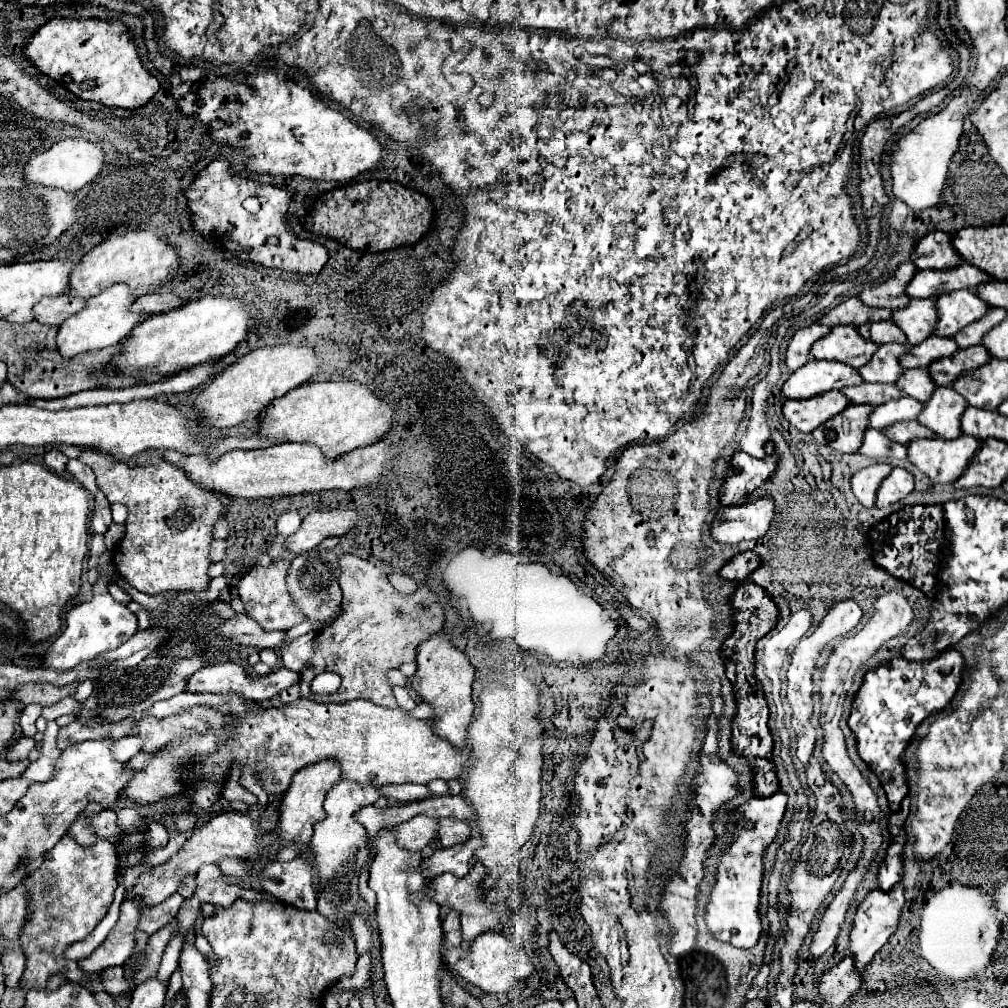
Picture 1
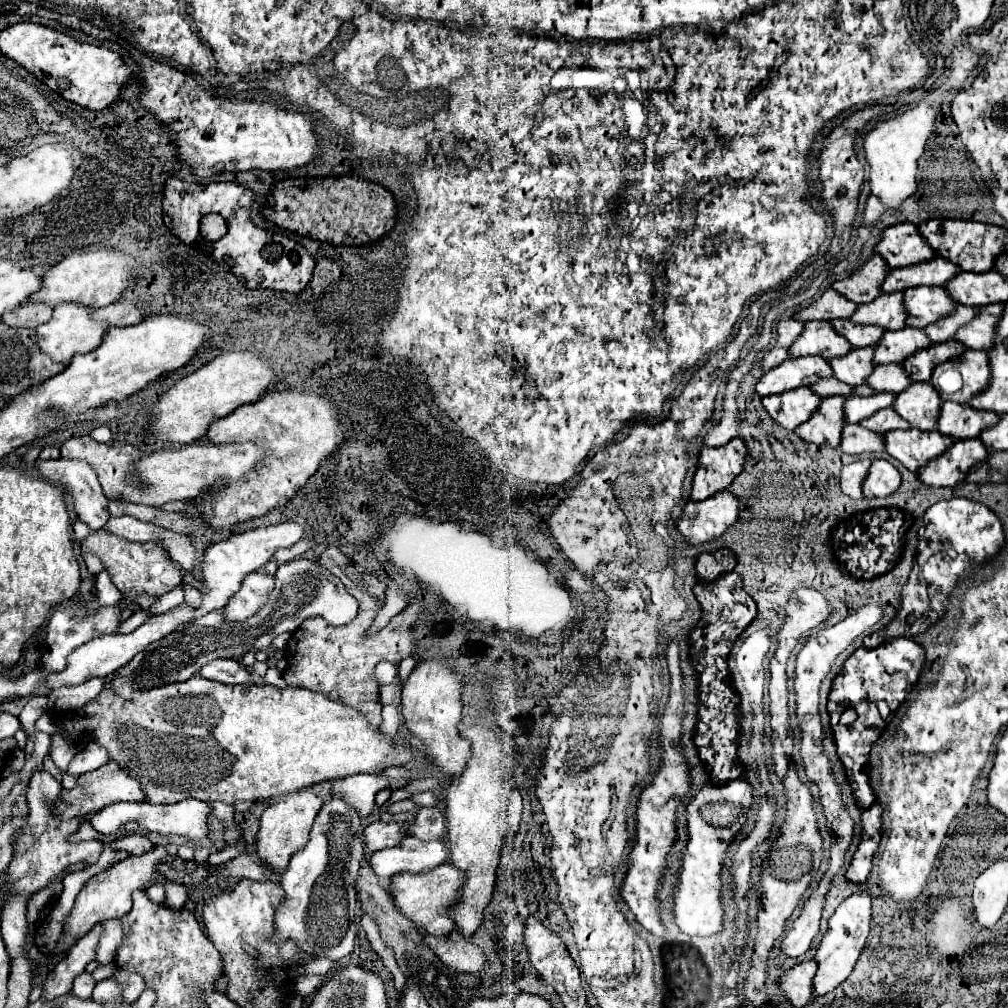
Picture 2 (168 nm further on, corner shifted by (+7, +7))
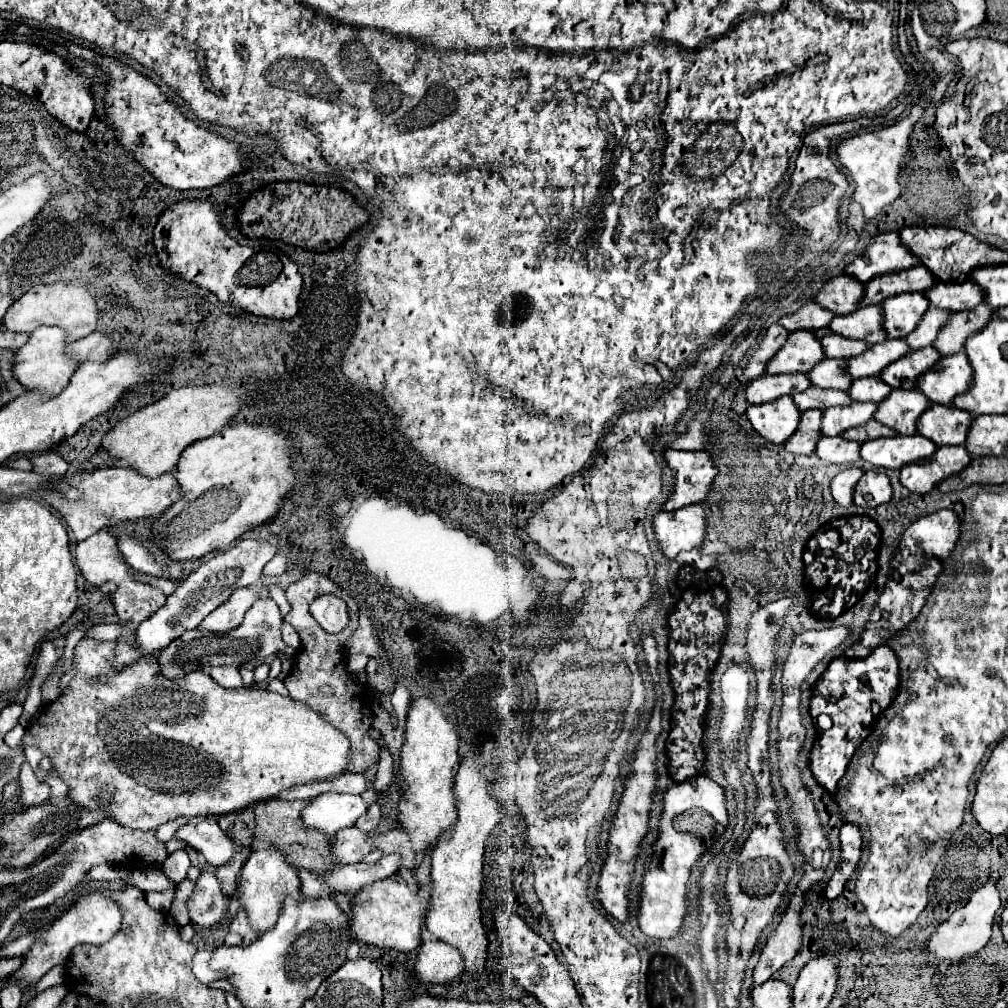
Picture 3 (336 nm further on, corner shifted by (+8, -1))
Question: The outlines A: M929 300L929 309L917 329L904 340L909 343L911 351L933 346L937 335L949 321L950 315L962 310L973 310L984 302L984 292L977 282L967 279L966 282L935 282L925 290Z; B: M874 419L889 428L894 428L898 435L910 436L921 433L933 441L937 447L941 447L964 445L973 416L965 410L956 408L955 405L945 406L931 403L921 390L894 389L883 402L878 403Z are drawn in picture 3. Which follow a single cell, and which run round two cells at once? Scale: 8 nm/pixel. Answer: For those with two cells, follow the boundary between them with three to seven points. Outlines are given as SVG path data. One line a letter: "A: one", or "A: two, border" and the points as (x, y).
A: two, border (930, 305), (936, 305), (953, 312)
B: two, border (932, 403), (916, 421), (916, 430), (918, 432)

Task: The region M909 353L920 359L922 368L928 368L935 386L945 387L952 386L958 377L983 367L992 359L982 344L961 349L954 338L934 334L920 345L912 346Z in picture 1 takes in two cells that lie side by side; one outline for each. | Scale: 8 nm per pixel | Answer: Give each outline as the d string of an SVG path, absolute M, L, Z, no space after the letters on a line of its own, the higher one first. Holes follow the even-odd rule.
M933 334L932 337L928 337L920 345L912 346L909 353L920 359L922 368L928 368L935 361L952 357L959 349L954 338L938 337Z
M982 344L967 349L960 348L952 357L943 358L929 365L928 373L935 386L950 387L958 377L983 367L991 359L992 355Z

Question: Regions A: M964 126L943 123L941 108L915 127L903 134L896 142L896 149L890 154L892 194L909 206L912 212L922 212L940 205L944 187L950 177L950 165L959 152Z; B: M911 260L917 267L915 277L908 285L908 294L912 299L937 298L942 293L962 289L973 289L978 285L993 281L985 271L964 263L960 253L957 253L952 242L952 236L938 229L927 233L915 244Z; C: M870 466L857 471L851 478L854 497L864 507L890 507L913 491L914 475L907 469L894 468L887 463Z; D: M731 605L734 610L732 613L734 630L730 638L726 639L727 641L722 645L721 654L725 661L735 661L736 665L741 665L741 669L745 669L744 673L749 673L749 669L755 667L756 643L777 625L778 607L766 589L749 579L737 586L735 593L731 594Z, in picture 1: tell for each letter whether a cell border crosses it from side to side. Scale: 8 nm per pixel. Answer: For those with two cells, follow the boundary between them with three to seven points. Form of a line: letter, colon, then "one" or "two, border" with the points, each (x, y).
A: one
B: two, border (963, 262), (954, 268), (918, 270)
C: two, border (894, 468), (880, 482), (875, 493), (874, 505)
D: one

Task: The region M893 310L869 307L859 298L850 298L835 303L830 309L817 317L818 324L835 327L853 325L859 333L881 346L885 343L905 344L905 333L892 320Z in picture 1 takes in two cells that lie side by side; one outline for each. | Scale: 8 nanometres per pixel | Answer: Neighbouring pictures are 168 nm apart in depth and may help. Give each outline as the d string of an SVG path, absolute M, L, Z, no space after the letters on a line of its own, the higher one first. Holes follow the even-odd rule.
M850 298L835 303L830 309L817 317L818 324L835 327L838 325L860 325L876 321L892 320L893 310L869 307L859 298Z
M893 320L876 321L858 327L859 333L881 346L885 343L905 344L908 342L905 333Z

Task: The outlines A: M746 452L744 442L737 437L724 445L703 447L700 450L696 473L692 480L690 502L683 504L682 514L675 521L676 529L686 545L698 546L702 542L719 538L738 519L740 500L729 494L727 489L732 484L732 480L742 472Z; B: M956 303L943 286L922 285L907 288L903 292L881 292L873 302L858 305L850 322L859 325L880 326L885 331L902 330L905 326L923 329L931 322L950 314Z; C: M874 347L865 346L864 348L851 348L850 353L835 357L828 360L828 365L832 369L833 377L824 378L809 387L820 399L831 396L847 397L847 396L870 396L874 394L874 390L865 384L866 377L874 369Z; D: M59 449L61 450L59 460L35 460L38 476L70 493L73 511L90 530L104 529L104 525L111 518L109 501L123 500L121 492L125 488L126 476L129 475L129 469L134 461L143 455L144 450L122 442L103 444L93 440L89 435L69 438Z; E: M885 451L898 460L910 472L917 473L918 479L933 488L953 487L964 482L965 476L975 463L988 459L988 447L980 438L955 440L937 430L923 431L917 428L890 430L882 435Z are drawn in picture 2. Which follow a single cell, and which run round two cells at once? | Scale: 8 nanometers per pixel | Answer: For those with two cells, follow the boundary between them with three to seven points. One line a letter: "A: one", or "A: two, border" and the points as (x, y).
A: two, border (726, 490), (717, 491), (698, 501), (690, 501)
B: two, border (903, 292), (902, 308), (906, 325)
C: two, border (832, 377), (836, 377), (850, 385), (864, 383)
D: two, border (61, 458), (82, 459), (93, 470), (103, 493), (109, 500)
E: two, border (955, 441), (942, 453), (926, 462), (917, 473)

